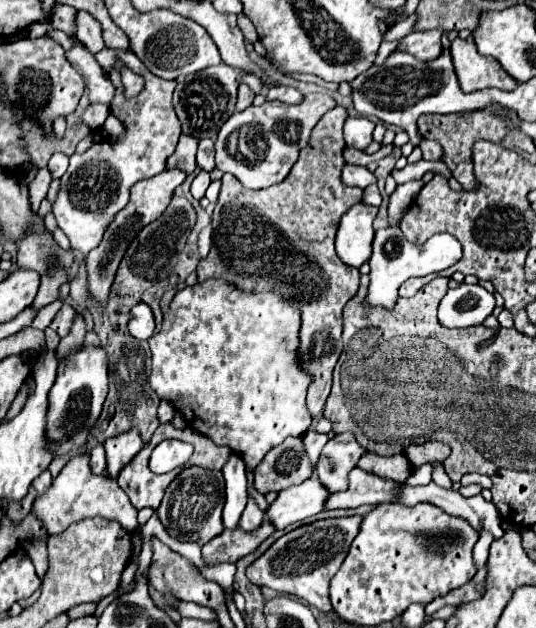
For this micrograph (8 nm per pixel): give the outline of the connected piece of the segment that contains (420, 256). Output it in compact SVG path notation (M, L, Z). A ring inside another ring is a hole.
M388 225L386 229L378 229L374 237L374 253L370 257L370 289L366 297L366 305L370 307L394 307L398 297L398 287L410 279L412 275L430 275L434 271L442 271L452 267L458 259L462 259L462 247L456 237L448 233L438 233L430 237L424 245L410 243L398 225Z

